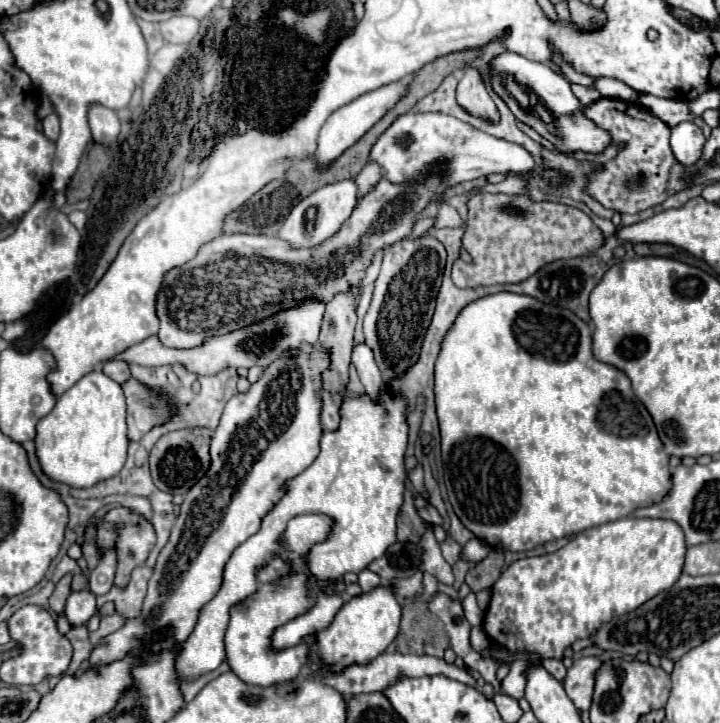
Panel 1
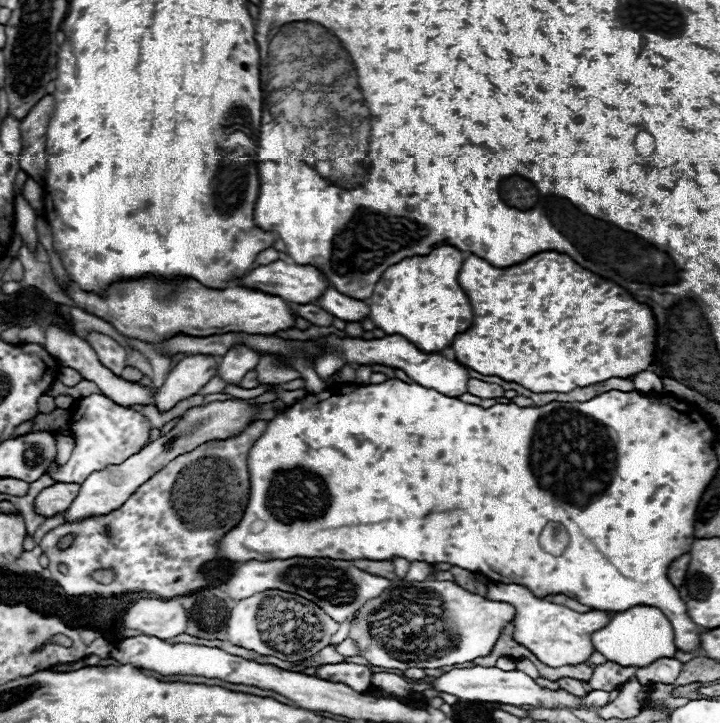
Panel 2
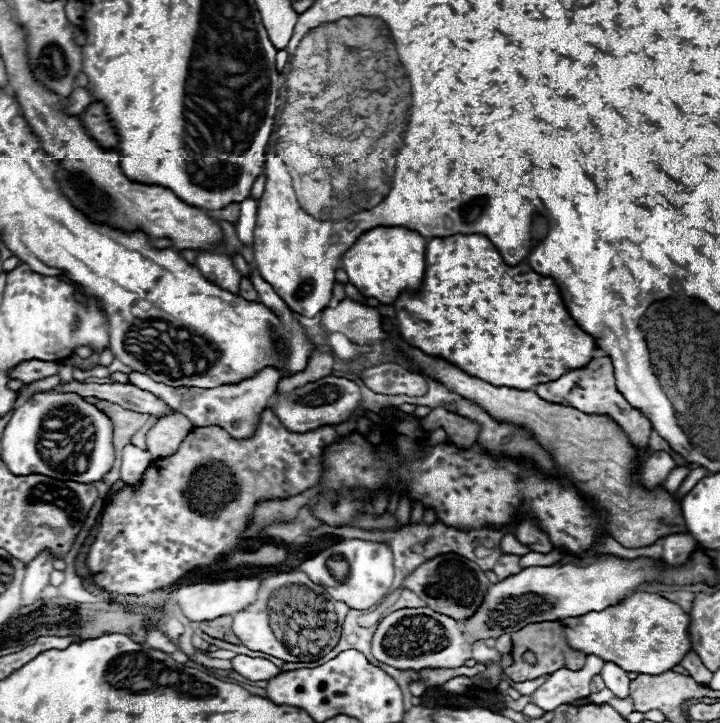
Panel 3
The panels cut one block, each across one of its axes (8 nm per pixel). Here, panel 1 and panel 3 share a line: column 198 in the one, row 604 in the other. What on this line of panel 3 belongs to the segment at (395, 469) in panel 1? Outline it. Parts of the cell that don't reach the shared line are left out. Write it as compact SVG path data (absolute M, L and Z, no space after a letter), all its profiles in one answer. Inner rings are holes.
M636 592L600 612L560 620L570 648L618 664L626 672L662 674L672 670L692 648L688 638L690 616L674 602L648 592Z

